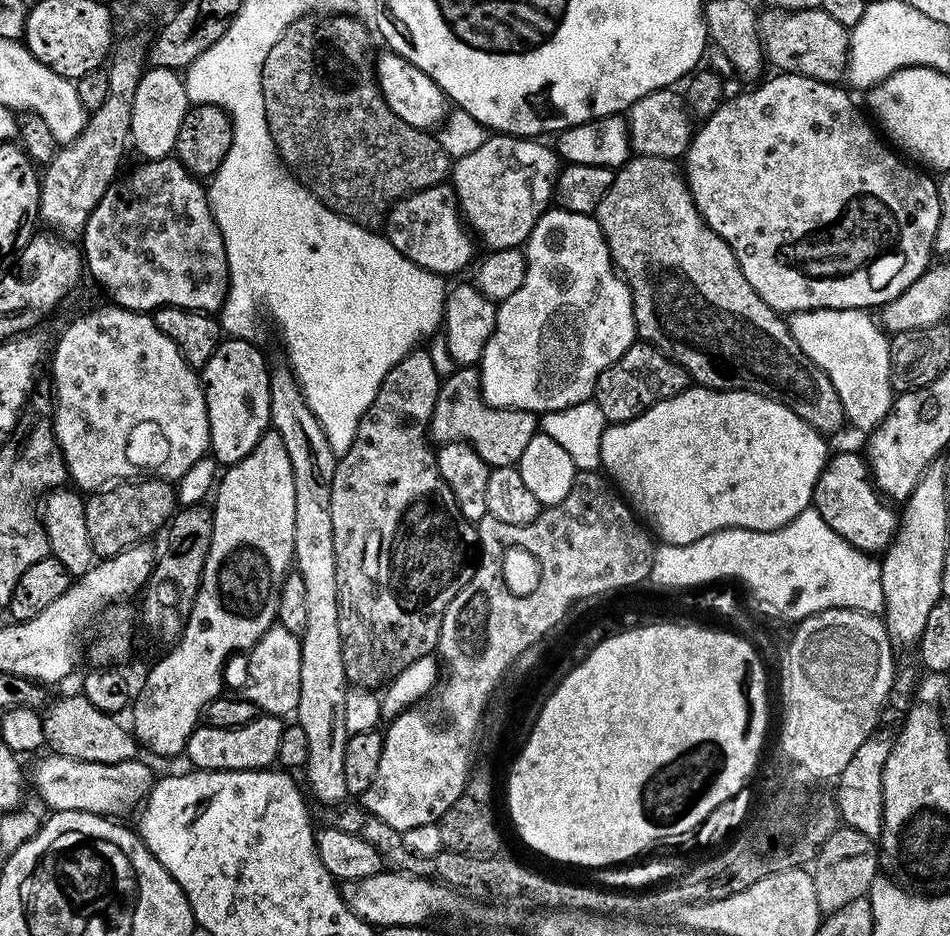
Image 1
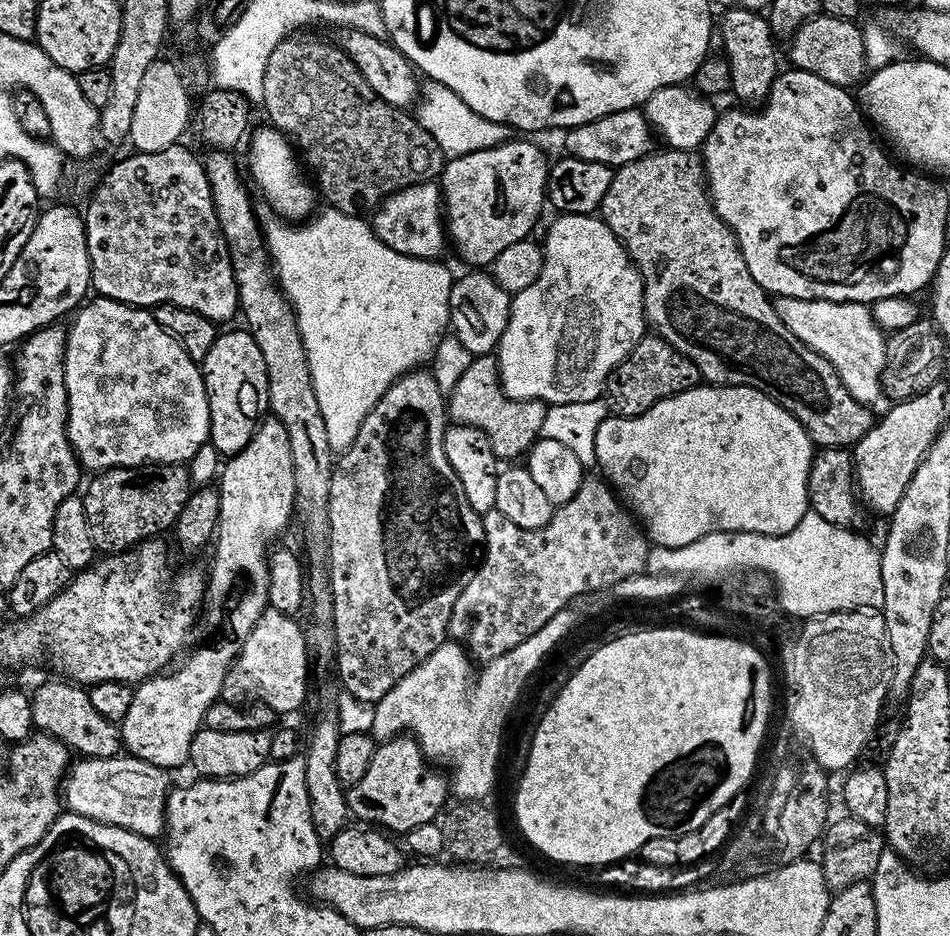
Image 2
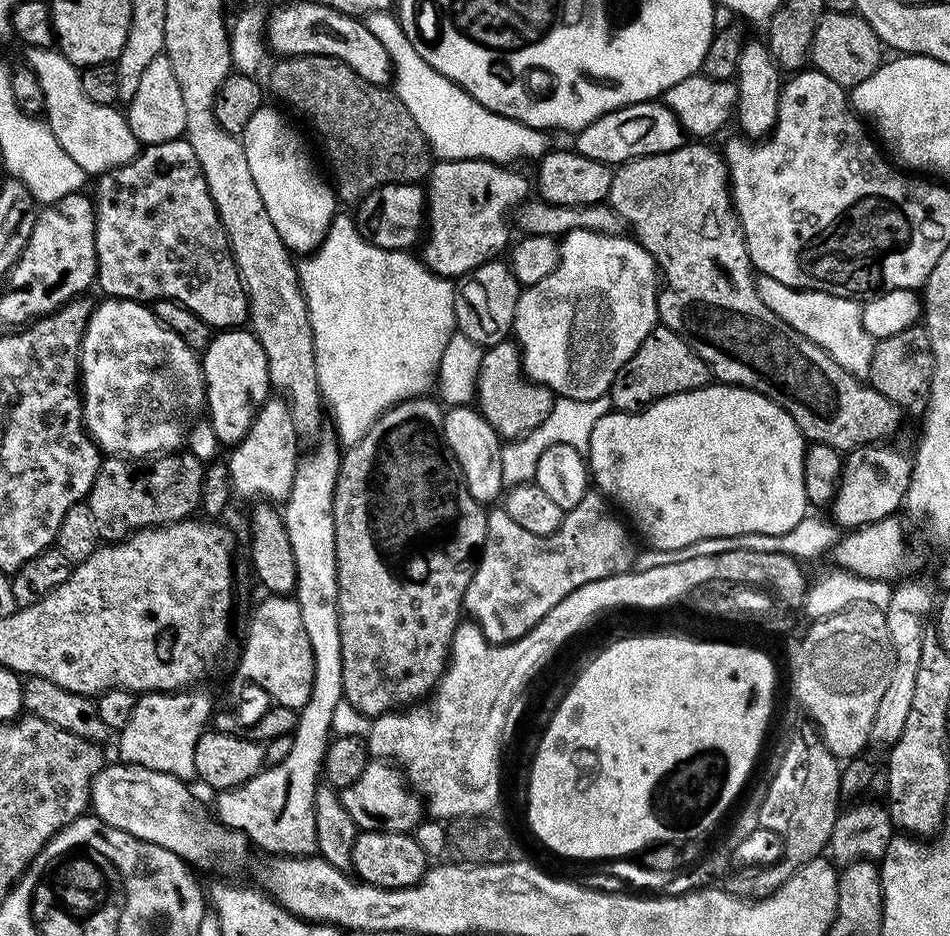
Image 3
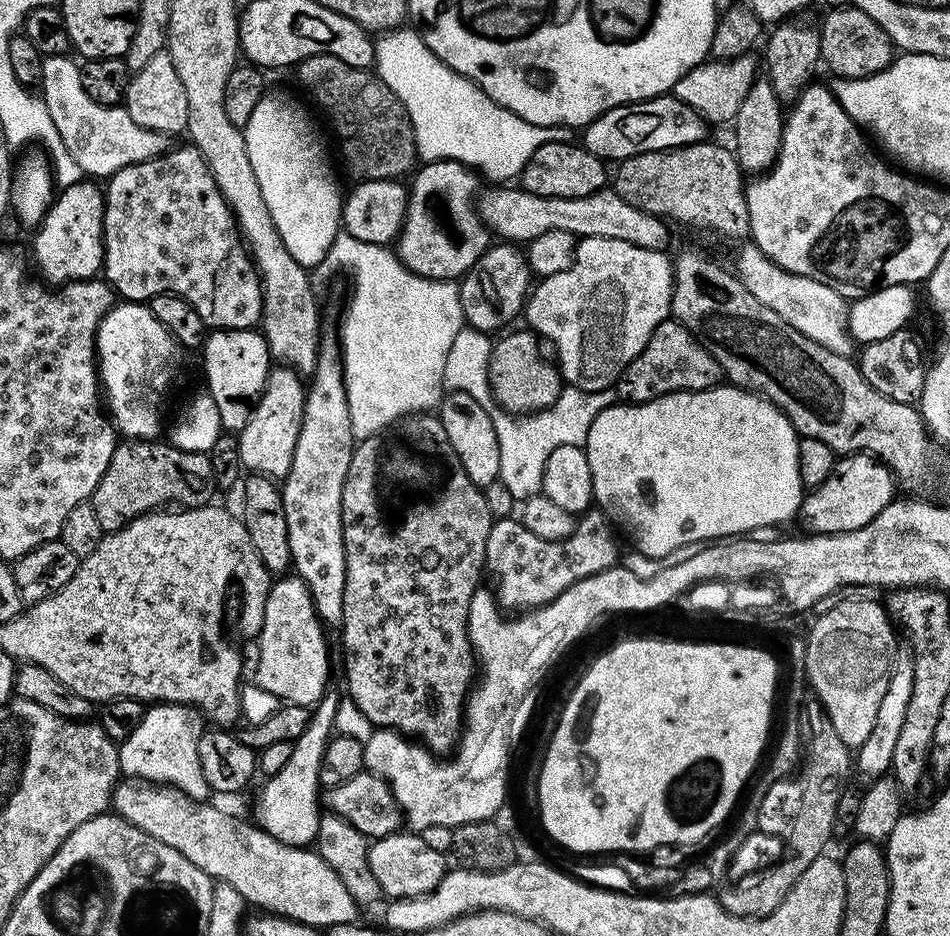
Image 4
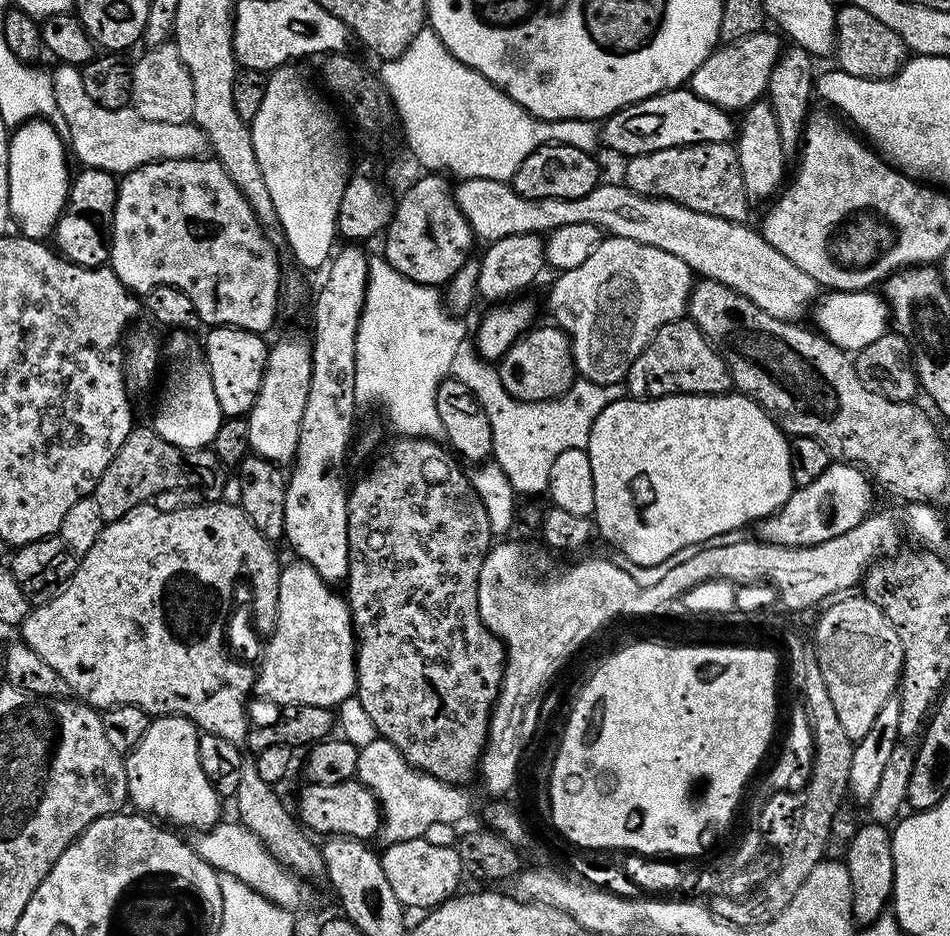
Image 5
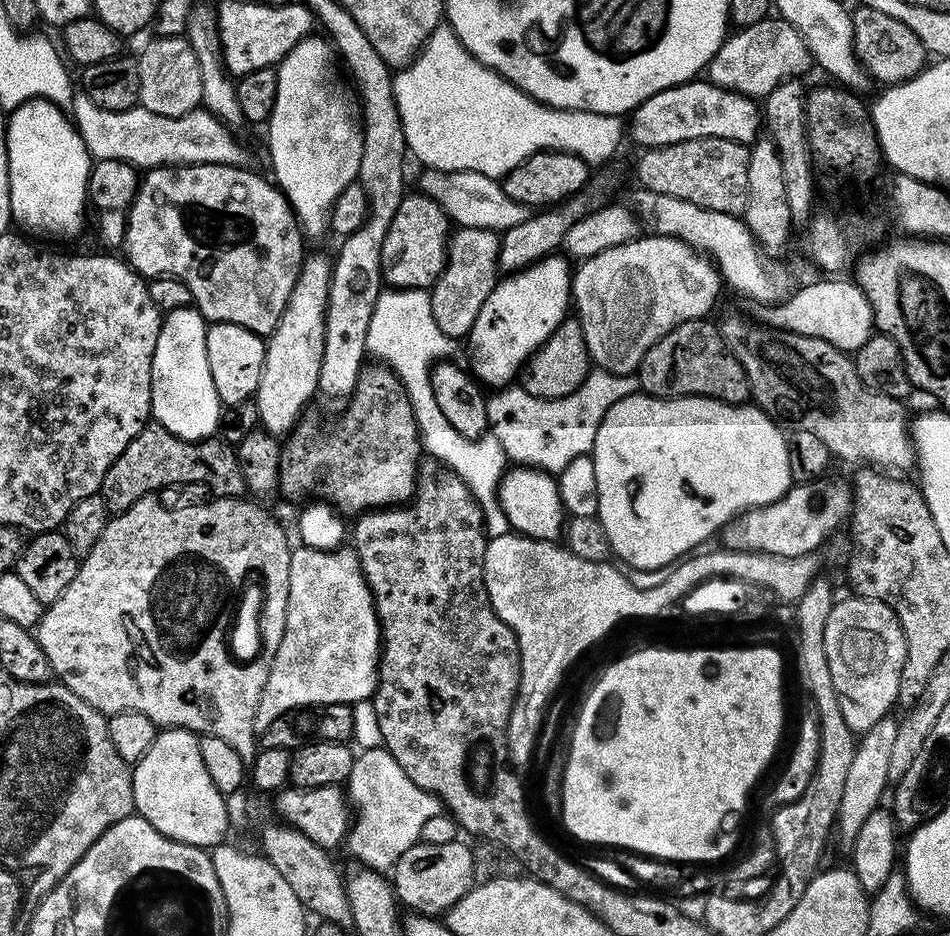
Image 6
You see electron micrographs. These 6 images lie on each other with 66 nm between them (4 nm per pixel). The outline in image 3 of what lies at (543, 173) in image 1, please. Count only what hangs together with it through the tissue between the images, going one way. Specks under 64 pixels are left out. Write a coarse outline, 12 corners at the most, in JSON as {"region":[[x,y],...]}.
{"region":[[440,160],[426,181],[422,263],[459,278],[507,249],[530,180]]}

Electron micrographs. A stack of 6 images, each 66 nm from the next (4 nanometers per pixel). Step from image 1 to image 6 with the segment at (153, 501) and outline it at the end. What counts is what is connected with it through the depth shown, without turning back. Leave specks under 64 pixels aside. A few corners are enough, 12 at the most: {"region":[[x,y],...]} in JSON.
{"region":[[149,422],[106,470],[109,513],[175,484],[245,491],[233,445]]}

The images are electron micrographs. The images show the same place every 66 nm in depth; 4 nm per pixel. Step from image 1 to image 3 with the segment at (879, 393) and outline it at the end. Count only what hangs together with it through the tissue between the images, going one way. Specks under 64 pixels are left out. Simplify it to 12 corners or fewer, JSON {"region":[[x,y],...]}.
{"region":[[756,276],[758,298],[867,377],[874,339],[853,297]]}

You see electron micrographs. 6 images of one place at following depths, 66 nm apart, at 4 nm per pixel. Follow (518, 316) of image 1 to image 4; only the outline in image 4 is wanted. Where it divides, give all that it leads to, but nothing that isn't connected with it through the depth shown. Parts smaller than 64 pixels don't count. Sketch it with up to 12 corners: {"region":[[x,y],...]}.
{"region":[[586,236],[522,313],[565,385],[612,388],[669,319],[655,248]]}

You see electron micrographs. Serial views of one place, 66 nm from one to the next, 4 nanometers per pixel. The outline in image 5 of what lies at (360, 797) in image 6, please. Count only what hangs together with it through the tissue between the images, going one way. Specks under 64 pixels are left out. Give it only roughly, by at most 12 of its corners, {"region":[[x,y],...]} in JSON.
{"region":[[388,740],[360,749],[355,779],[376,795],[385,845],[468,816],[463,787]]}

